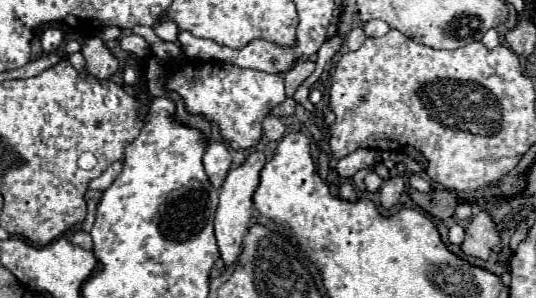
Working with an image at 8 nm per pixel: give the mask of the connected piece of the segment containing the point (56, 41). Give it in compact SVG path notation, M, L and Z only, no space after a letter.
M47 29L41 37L41 47L45 53L55 51L63 43L63 33L59 29Z

